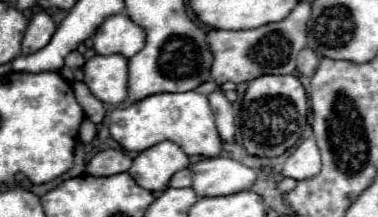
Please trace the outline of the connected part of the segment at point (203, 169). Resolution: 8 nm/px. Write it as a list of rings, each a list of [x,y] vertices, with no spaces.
[[[212,157],[190,163],[192,169],[192,189],[198,197],[216,197],[216,195],[232,195],[238,191],[246,191],[256,181],[256,173],[226,157]]]

